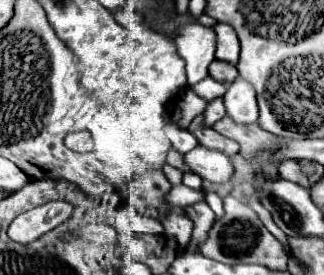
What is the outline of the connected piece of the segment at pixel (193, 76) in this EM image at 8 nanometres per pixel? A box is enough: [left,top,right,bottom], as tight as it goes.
[169,23,215,85]

